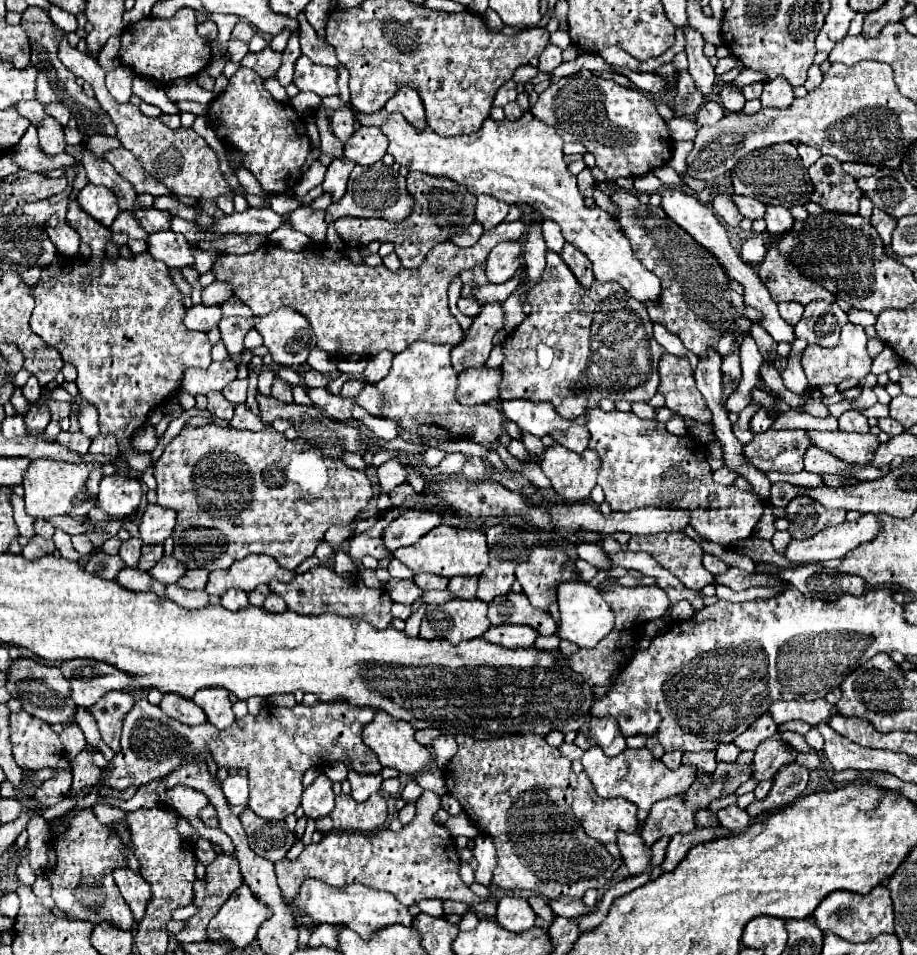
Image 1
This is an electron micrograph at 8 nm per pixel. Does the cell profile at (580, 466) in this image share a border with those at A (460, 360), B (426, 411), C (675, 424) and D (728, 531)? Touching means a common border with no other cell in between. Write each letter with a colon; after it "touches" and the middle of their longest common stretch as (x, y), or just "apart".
A: apart
B: apart
C: apart
D: touches (599, 462)

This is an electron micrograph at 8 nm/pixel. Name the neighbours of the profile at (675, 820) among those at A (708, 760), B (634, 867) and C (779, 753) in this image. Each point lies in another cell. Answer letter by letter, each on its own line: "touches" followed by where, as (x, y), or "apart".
A: touches (709, 771)
B: touches (642, 840)
C: touches (752, 769)

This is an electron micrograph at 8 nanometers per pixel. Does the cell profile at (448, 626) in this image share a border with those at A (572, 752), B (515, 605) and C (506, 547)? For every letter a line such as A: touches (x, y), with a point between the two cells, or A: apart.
A: apart
B: touches (487, 615)
C: touches (481, 600)

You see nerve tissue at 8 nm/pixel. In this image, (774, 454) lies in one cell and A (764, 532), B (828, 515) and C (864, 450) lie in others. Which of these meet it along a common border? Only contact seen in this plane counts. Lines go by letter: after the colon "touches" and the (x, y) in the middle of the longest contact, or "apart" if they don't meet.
A: apart
B: apart
C: touches (809, 436)

